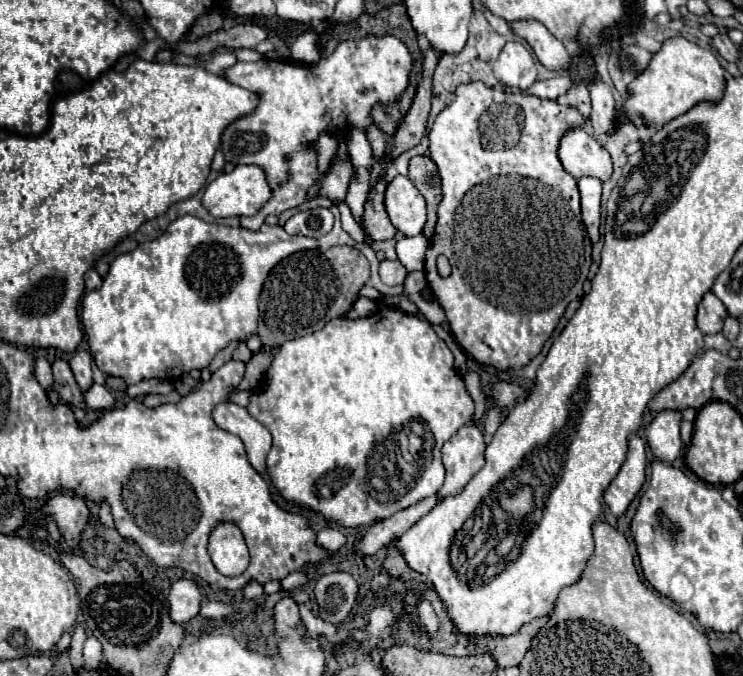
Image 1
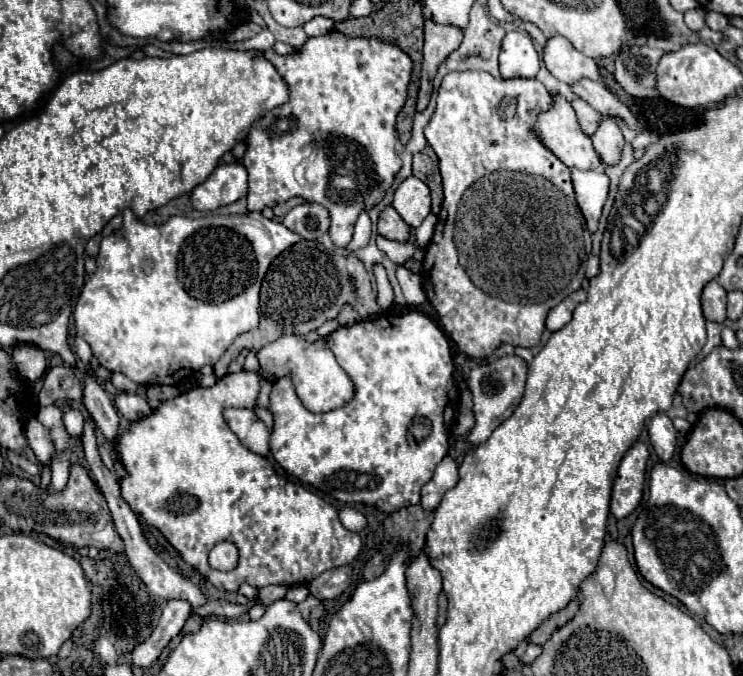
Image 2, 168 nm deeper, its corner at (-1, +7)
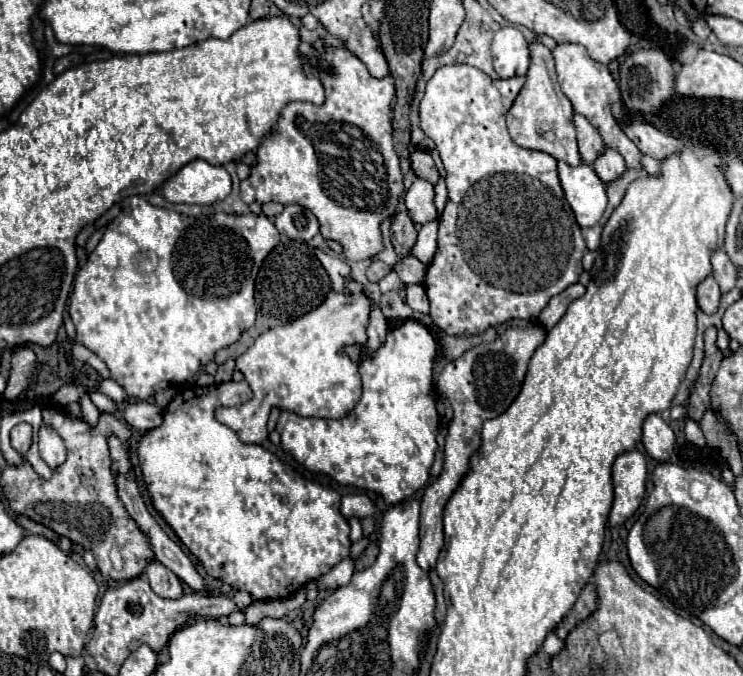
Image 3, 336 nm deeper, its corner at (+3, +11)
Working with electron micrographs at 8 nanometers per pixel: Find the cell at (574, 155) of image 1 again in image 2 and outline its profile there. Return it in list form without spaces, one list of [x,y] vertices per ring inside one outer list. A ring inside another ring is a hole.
[[[555,96],[553,98],[553,108],[549,112],[543,112],[535,124],[537,136],[543,140],[543,144],[569,168],[579,168],[579,170],[601,170],[603,162],[599,154],[595,152],[591,138],[581,130],[577,116],[573,112],[573,106],[563,98]]]

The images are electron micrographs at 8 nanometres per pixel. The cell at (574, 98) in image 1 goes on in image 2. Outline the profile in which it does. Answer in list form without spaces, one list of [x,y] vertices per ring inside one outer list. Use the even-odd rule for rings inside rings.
[[[575,98],[575,100],[571,100],[571,106],[573,106],[575,112],[577,112],[577,118],[579,118],[581,128],[591,136],[591,134],[597,130],[599,112],[597,112],[591,104],[587,104],[583,98]]]

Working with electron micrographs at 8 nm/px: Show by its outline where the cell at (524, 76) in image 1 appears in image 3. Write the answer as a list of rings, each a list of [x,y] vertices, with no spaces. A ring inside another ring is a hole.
[[[501,28],[491,46],[493,54],[493,68],[497,72],[497,79],[513,78],[513,76],[525,76],[529,68],[529,48],[523,34],[513,28]]]

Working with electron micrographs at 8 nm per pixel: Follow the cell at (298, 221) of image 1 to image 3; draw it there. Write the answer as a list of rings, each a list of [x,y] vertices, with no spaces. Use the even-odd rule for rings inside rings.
[[[297,204],[285,206],[285,210],[275,218],[275,228],[279,234],[289,236],[291,240],[311,240],[315,234],[319,234],[319,224],[313,212],[307,208],[301,208]]]

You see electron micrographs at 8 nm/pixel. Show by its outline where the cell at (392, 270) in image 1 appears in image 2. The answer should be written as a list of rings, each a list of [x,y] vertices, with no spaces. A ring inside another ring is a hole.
[[[397,266],[397,280],[401,284],[401,290],[403,290],[407,304],[419,306],[425,302],[425,292],[421,286],[421,278],[417,274],[409,272],[405,266]]]

